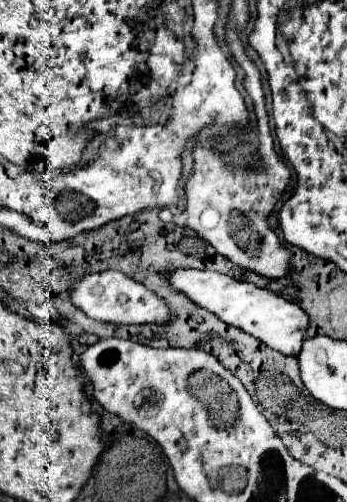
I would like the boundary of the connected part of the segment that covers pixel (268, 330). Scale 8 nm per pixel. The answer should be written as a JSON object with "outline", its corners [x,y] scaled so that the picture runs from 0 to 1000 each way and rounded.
{"outline":[[[513,536],[490,544],[490,564],[542,588],[565,608],[611,620],[622,631],[634,631],[646,643],[674,647],[726,671],[761,679],[772,691],[818,703],[818,707],[859,707],[870,695],[870,683],[882,675],[882,659],[893,647],[888,624],[865,616],[859,604],[830,600],[824,592],[778,580],[738,572],[732,564],[617,544],[617,540],[565,540],[565,536]]]}

